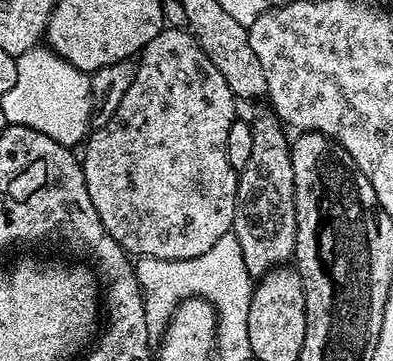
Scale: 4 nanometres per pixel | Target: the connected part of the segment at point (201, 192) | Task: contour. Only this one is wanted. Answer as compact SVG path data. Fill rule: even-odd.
M165 28L146 44L138 55L136 62L136 75L134 84L130 84L126 96L122 96L122 104L118 104L118 112L110 116L110 120L102 128L92 130L83 143L82 165L86 176L86 192L90 192L90 200L94 200L94 208L110 236L118 240L118 244L129 255L141 258L157 258L158 260L190 260L194 256L202 256L202 252L209 250L213 244L222 240L222 236L229 234L234 220L234 208L236 207L236 179L238 172L226 160L226 132L230 132L232 123L237 121L236 105L238 99L230 92L230 84L222 77L222 72L210 64L210 56L202 52L202 48L196 43L196 37L188 33L187 29Z

